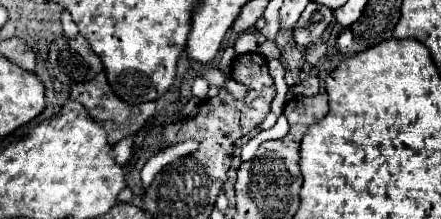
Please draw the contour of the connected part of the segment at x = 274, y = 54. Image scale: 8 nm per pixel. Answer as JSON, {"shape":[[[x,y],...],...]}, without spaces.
{"shape":[[[266,40],[263,44],[259,45],[257,53],[264,56],[267,61],[271,59],[278,59],[281,55],[276,43],[272,42],[272,40]]]}

